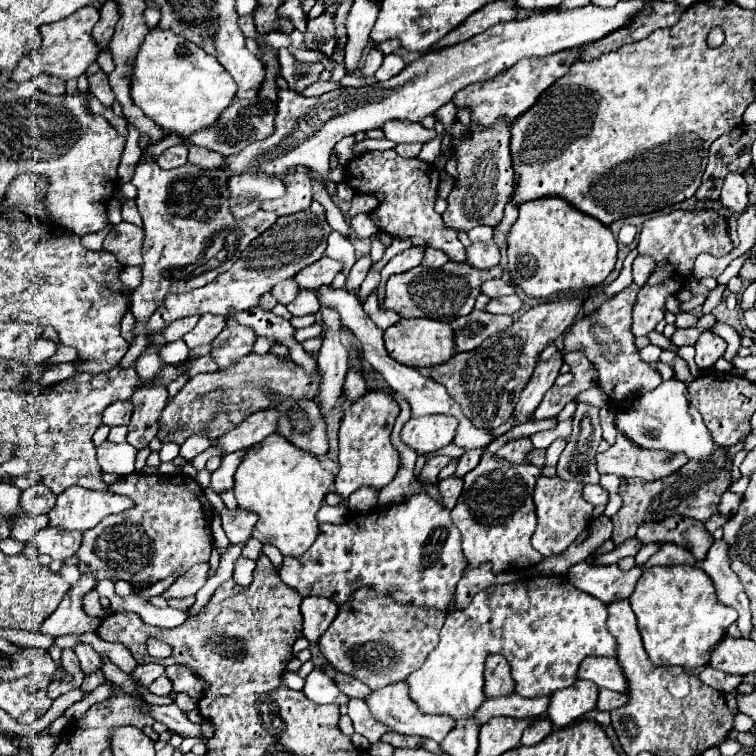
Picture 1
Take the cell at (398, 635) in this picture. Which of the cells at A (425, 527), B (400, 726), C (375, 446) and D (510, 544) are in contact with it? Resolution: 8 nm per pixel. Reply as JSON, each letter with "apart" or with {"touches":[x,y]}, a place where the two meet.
{"A":{"touches":[393,598]},"B":{"touches":[389,685]},"C":"apart","D":"apart"}

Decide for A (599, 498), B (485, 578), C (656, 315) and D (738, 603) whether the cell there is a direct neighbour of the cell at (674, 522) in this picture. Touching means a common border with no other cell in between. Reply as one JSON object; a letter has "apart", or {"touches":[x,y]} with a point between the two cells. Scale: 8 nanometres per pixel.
{"A":"apart","B":"apart","C":"apart","D":{"touches":[707,553]}}

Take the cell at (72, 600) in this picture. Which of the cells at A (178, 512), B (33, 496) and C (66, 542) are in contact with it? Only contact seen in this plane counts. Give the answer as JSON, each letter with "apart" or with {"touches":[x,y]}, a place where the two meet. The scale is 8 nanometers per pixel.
{"A":{"touches":[92,574]},"B":"apart","C":"apart"}

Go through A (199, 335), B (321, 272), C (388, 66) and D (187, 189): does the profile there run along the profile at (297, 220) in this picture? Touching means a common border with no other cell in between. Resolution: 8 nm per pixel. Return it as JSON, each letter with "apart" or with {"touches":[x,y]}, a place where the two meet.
{"A":{"touches":[216,314]},"B":{"touches":[308,265]},"C":"apart","D":{"touches":[212,281]}}

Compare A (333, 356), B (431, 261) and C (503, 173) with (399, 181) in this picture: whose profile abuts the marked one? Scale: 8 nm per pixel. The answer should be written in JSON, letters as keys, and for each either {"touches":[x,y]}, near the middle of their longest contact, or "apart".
{"A":"apart","B":{"touches":[440,250]},"C":{"touches":[445,226]}}

